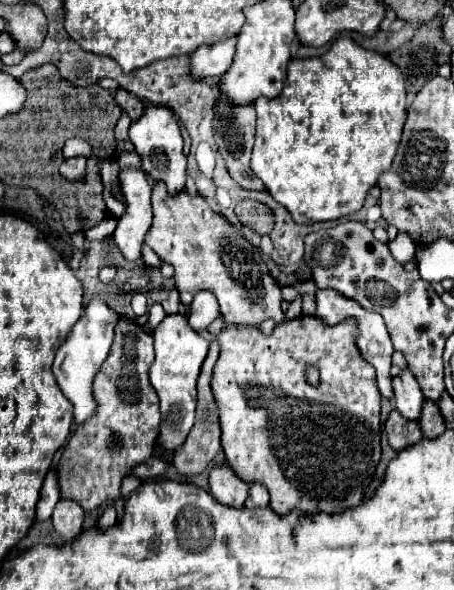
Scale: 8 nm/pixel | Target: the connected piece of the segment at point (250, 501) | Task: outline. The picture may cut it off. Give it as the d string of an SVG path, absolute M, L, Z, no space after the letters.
M251 484L251 488L249 488L249 498L247 498L245 506L247 506L249 510L255 510L255 508L267 508L267 506L269 506L269 494L267 494L267 488L261 486L261 484Z

